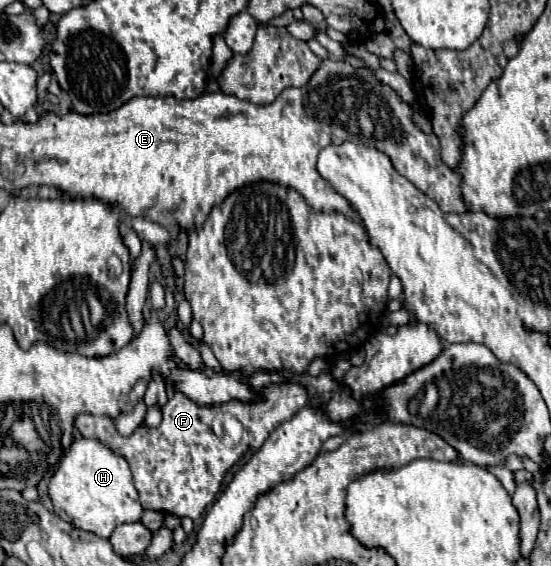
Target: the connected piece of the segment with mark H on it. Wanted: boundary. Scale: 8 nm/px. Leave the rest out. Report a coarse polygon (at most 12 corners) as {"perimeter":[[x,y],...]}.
{"perimeter":[[75,439],[53,511],[99,537],[143,515],[125,457]]}

